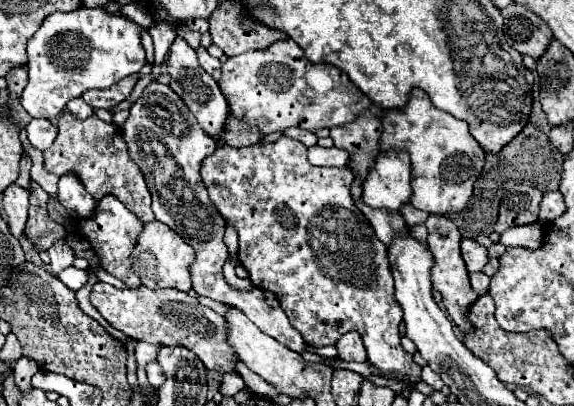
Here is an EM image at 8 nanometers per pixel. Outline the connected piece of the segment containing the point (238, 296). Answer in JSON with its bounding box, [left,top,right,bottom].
[123,83,307,353]

